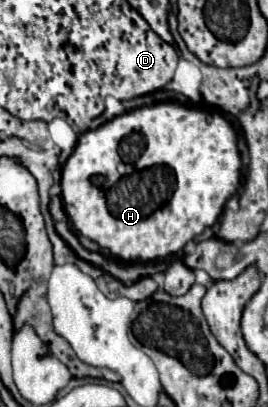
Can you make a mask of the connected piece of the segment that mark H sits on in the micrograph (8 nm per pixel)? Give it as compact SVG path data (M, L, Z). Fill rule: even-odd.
M179 102L157 104L157 106L147 106L147 108L137 108L133 112L125 112L121 116L115 116L113 120L105 122L103 126L99 126L95 130L83 132L79 136L79 142L77 142L73 154L67 158L67 162L65 162L63 170L61 170L61 190L63 190L61 196L65 200L65 214L69 216L71 226L81 236L87 236L89 240L93 240L95 244L99 244L101 250L107 250L109 254L113 254L115 258L119 258L125 264L131 264L131 262L149 264L149 262L153 262L157 258L165 258L169 254L177 254L179 250L183 250L183 246L187 242L191 242L205 228L211 228L217 222L217 218L219 218L225 202L239 188L239 180L241 180L239 168L241 168L241 158L239 158L239 150L237 150L237 134L233 130L233 126L225 120L223 114L215 112L211 116L211 120L207 120L207 112L195 110L195 108L187 108L187 106L183 106Z

